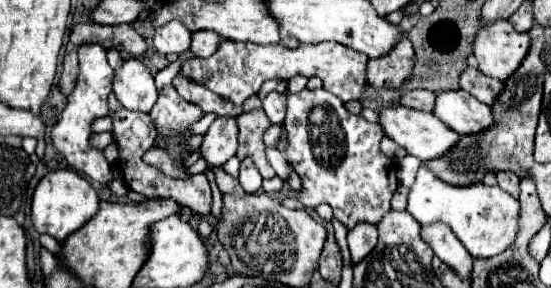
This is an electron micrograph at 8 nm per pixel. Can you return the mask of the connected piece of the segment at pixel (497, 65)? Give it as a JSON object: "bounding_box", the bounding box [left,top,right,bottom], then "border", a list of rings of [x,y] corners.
{"bounding_box":[473,20,531,80],"border":[[[507,20],[479,28],[473,54],[479,60],[479,70],[491,78],[507,80],[523,62],[531,46],[527,32],[517,32]]]}

